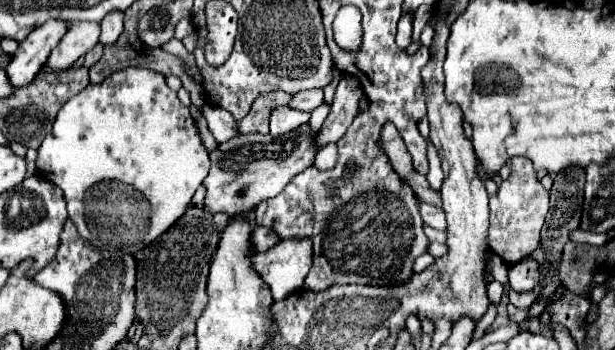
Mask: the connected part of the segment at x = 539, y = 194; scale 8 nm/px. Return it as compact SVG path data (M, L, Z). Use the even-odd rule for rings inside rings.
M515 156L509 160L511 174L497 188L497 194L489 198L489 230L487 230L487 246L495 254L499 254L507 264L517 264L529 258L539 246L539 234L549 210L549 192L541 186L533 162L529 158Z

